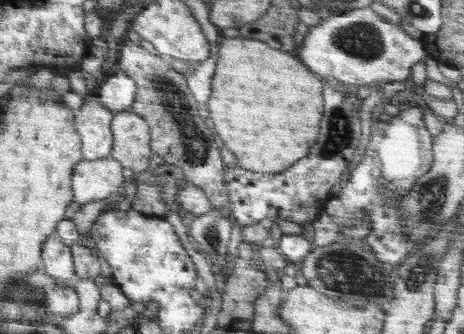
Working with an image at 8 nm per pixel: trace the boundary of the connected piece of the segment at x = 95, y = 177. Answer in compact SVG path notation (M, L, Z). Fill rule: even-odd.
M114 156L100 160L84 159L75 167L75 201L85 205L116 195L126 184L124 167Z

